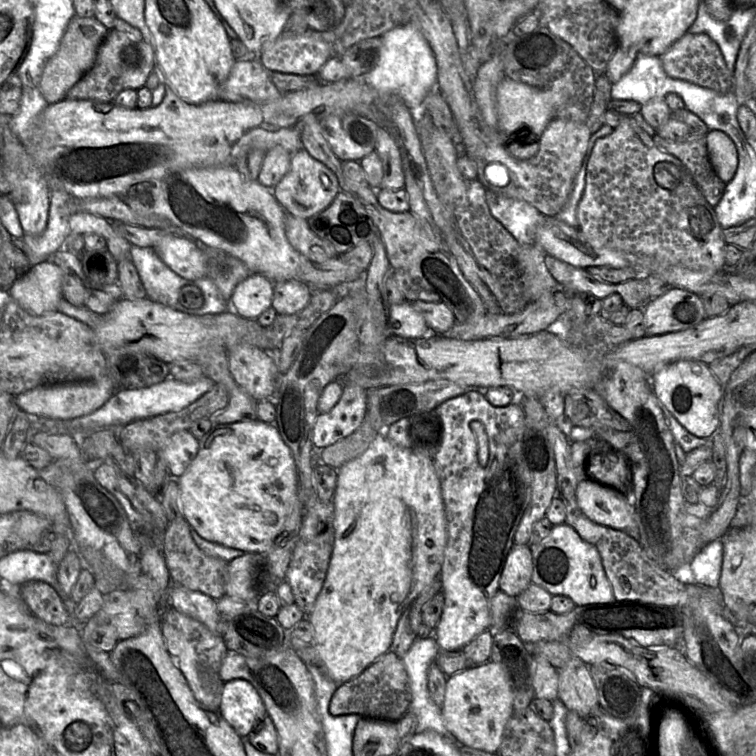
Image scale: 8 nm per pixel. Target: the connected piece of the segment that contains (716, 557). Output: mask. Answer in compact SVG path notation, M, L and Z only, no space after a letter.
M716 539L705 545L688 563L687 579L708 587L718 587L723 562L723 545Z

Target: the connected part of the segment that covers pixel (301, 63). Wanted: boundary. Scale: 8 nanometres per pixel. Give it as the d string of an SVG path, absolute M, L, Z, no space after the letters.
M307 34L292 37L280 35L258 54L269 72L295 75L317 75L332 54L332 46Z

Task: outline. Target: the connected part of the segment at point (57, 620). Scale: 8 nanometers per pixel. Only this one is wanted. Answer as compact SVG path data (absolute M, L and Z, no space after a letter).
M29 581L22 584L20 597L31 613L45 623L54 626L71 623L66 603L48 583Z

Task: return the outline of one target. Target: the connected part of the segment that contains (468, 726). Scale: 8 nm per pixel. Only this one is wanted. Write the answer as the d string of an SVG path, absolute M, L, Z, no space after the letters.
M487 661L448 676L442 717L450 737L461 746L498 753L504 728L514 713L514 698L505 668Z

